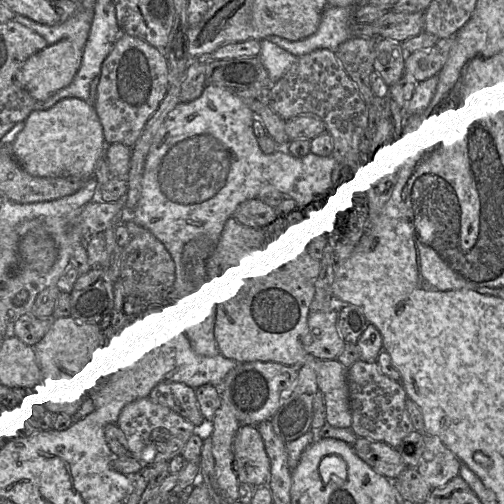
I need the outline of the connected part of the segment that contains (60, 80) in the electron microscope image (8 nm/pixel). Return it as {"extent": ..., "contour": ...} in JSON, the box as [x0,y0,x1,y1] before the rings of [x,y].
{"extent":[16,39,82,102],"contour":[[[64,39],[34,53],[25,60],[16,73],[16,82],[36,102],[43,102],[58,90],[68,86],[75,77],[82,62],[82,52],[74,41]]]}

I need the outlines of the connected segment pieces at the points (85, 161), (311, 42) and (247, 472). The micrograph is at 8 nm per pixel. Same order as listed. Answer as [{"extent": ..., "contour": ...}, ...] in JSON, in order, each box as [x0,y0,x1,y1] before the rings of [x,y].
[{"extent":[11,97,107,177],"contour":[[[75,97],[64,98],[52,107],[34,109],[26,125],[11,144],[11,152],[19,165],[38,177],[94,177],[96,165],[105,156],[107,143],[103,127],[93,104]]]},{"extent":[266,5,355,57],"contour":[[[327,5],[322,13],[319,27],[313,35],[298,41],[290,41],[275,35],[266,39],[296,57],[319,49],[335,52],[342,43],[351,38],[354,12],[355,7]]]},{"extent":[233,424,270,486],"contour":[[[241,424],[233,440],[233,454],[239,482],[268,486],[270,462],[257,426]]]}]

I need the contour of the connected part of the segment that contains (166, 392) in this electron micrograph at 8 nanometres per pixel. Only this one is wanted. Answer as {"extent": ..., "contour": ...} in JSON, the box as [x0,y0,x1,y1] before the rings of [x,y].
{"extent":[149,380,206,428],"contour":[[[163,380],[151,390],[149,396],[155,403],[172,409],[197,428],[205,428],[206,420],[201,414],[194,388],[182,382]]]}

